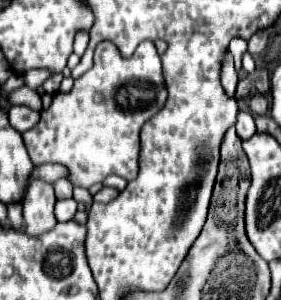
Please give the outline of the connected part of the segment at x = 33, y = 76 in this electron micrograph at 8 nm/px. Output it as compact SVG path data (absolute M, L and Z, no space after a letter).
M32 70L32 72L26 72L24 74L24 84L28 88L32 88L32 90L38 90L48 76L50 76L48 70Z

